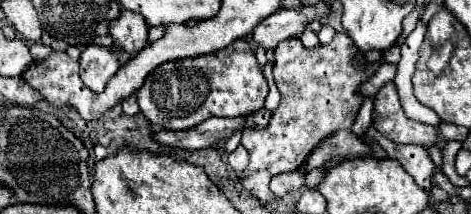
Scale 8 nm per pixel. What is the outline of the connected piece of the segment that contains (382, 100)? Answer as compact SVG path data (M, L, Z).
M392 82L386 84L374 98L372 126L376 126L386 138L400 142L400 144L432 146L436 142L434 126L406 118Z

